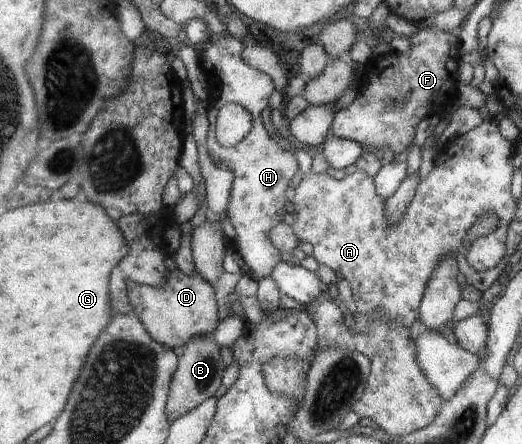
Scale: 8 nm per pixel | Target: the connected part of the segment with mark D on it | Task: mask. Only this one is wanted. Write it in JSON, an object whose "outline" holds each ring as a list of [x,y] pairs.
{"outline":[[[177,269],[167,277],[167,285],[153,287],[130,280],[128,291],[131,303],[151,337],[169,349],[180,352],[193,337],[213,336],[219,329],[221,320],[217,315],[215,287],[199,273],[189,277]]]}

